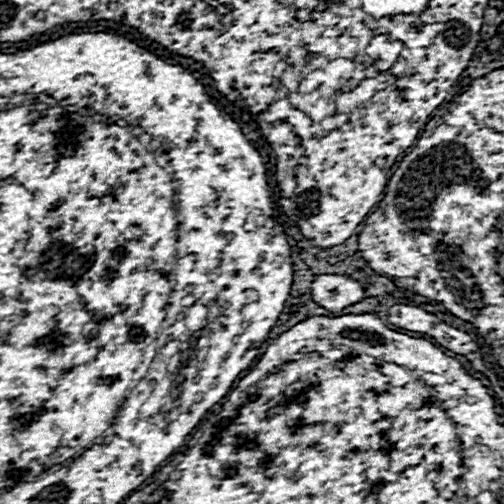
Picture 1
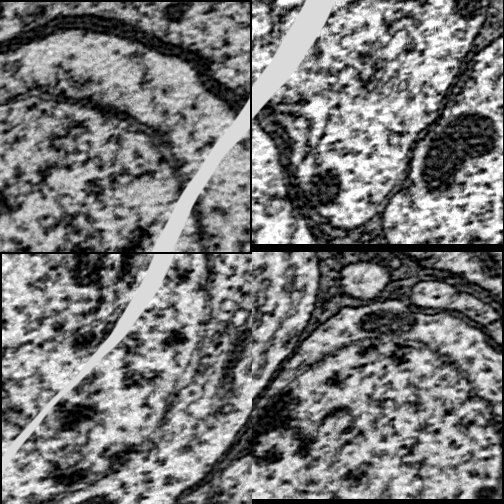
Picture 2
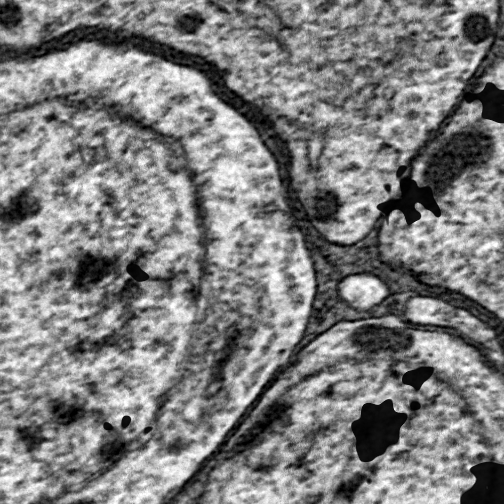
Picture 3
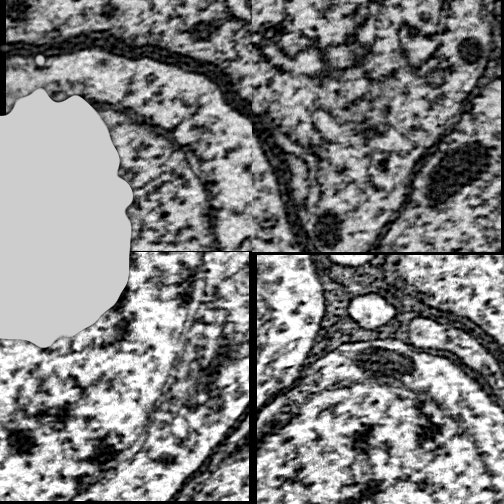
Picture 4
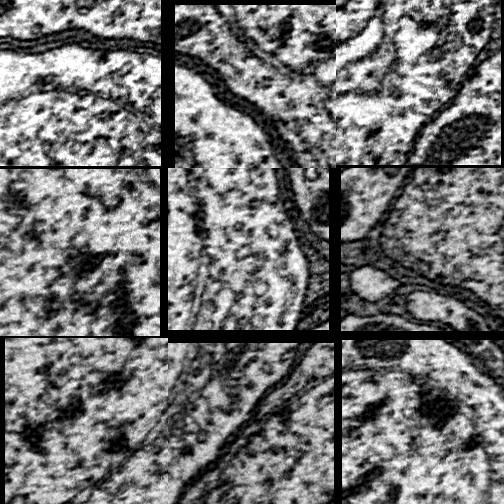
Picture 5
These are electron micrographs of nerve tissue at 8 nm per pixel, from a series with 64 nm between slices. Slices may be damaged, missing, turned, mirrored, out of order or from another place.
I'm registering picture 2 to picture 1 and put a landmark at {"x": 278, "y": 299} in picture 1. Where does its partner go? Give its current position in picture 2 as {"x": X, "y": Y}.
{"x": 308, "y": 294}

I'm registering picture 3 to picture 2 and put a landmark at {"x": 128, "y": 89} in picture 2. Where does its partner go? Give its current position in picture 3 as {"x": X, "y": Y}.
{"x": 145, "y": 100}

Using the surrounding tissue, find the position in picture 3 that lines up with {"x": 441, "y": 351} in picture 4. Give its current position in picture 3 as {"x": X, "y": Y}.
{"x": 438, "y": 327}

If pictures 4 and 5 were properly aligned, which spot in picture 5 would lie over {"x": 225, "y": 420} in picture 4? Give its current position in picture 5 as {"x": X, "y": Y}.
{"x": 235, "y": 413}

